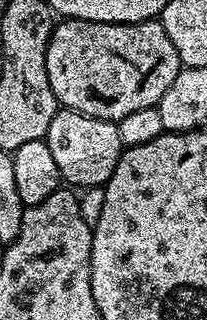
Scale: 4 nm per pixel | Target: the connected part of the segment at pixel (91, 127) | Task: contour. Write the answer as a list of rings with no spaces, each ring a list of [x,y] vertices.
[[[64,107],[58,108],[57,114],[51,119],[51,127],[47,127],[43,140],[47,147],[51,147],[51,155],[59,167],[62,182],[73,187],[105,186],[123,152],[116,121],[95,119],[91,115],[83,115]]]

